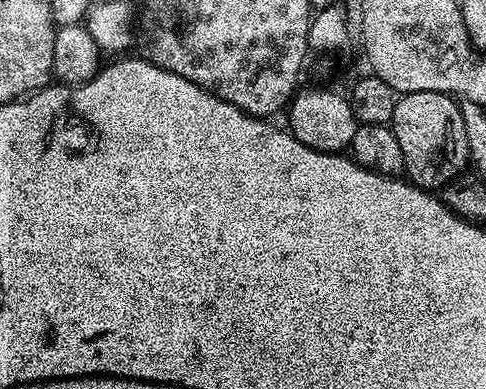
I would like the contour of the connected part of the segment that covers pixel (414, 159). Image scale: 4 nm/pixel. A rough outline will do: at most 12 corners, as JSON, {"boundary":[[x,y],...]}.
{"boundary":[[403,93],[390,127],[407,179],[443,189],[469,167],[459,104]]}

